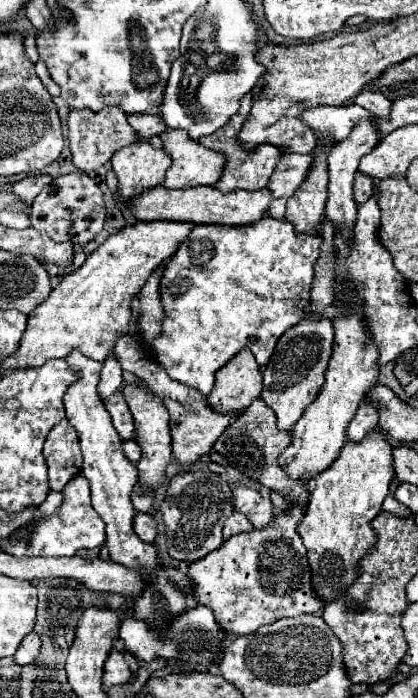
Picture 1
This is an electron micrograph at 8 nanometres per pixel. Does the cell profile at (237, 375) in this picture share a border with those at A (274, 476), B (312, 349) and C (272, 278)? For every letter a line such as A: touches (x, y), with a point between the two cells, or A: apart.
A: touches (247, 407)
B: touches (262, 385)
C: touches (230, 360)

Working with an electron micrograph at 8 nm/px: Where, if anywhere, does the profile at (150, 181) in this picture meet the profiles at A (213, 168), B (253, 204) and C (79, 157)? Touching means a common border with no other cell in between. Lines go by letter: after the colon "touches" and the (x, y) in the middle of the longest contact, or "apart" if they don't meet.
A: touches (170, 163)
B: touches (142, 191)
C: touches (125, 146)

